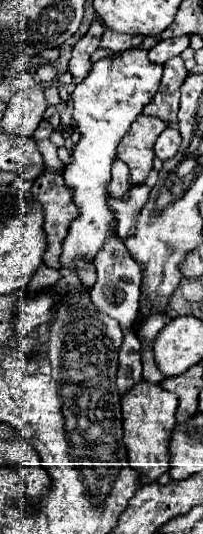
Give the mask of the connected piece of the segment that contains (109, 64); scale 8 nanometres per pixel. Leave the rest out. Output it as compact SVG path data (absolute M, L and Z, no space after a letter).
M131 49L131 51L125 51L125 53L115 53L113 57L107 57L107 59L101 59L93 65L91 73L75 87L71 99L73 99L73 117L77 121L77 129L81 131L81 141L73 147L73 163L65 167L63 171L63 179L65 179L65 185L73 191L73 203L81 209L81 215L71 223L69 227L69 233L63 241L63 253L61 253L61 263L63 267L59 269L63 279L57 283L55 291L57 293L65 293L65 291L73 291L73 289L83 289L77 273L69 267L73 261L77 259L83 259L83 261L93 261L95 255L99 253L99 249L103 247L105 239L109 235L113 235L113 231L109 229L109 223L115 219L115 215L111 213L109 205L107 205L107 183L111 181L111 165L113 165L113 159L115 159L115 149L121 141L121 137L129 131L129 125L135 121L137 115L143 113L145 105L149 105L155 97L155 93L159 91L159 83L161 83L161 75L163 75L163 65L157 65L157 63L151 63L147 59L147 51L149 49Z

